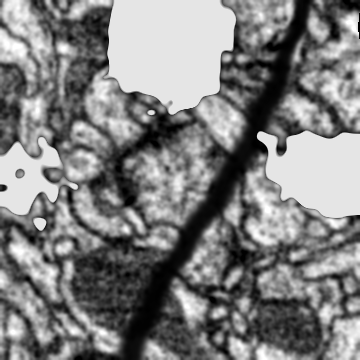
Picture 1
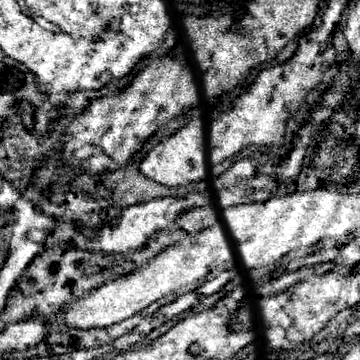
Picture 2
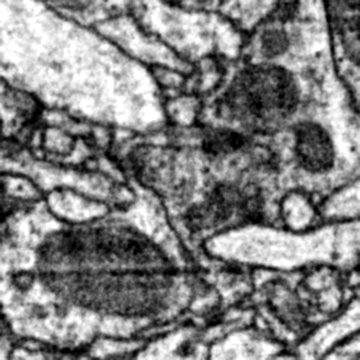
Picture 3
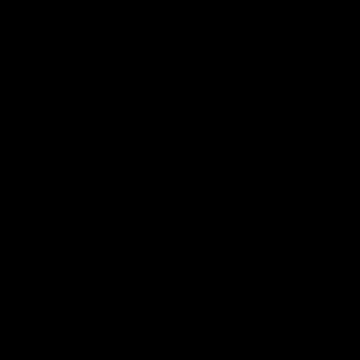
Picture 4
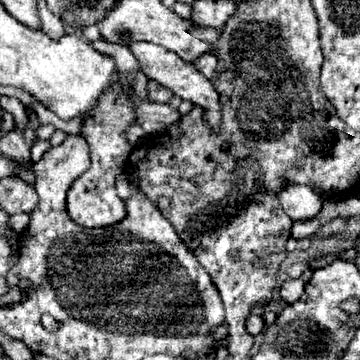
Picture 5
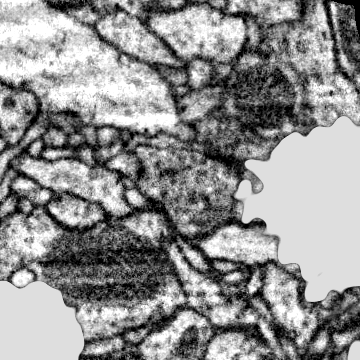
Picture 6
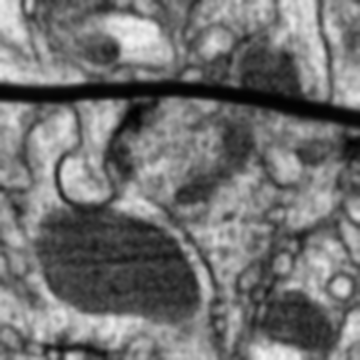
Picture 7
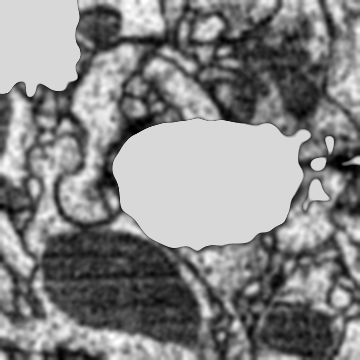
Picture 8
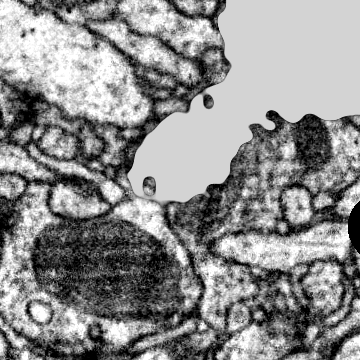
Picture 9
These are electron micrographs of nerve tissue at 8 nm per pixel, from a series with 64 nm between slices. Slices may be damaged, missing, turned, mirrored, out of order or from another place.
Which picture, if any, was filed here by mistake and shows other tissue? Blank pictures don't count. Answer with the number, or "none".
2

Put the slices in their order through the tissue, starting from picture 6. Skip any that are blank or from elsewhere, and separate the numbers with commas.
6, 3, 9, 5, 7, 8, 1

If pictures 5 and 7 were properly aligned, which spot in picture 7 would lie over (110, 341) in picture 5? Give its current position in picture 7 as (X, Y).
(99, 319)

